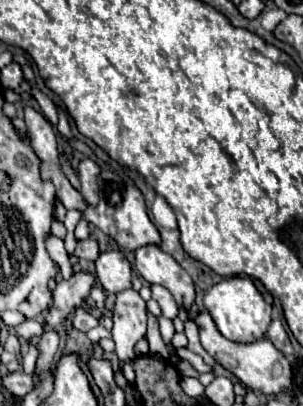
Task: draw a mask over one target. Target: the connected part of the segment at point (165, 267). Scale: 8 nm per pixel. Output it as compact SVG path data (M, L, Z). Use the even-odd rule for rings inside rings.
M144 245L134 251L134 265L142 279L146 279L152 285L166 287L178 305L184 305L186 309L194 303L194 283L190 275L174 261L172 255L160 249L160 245Z

